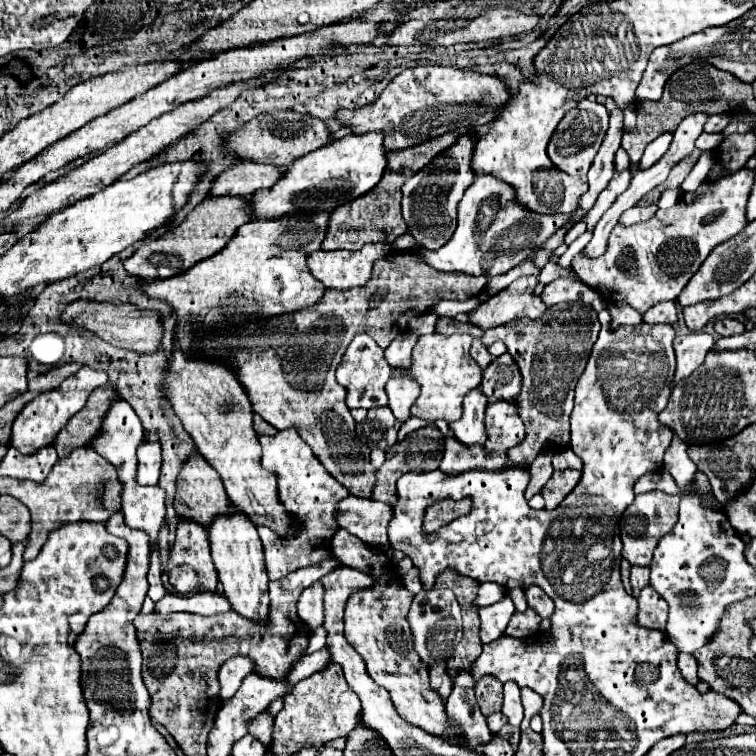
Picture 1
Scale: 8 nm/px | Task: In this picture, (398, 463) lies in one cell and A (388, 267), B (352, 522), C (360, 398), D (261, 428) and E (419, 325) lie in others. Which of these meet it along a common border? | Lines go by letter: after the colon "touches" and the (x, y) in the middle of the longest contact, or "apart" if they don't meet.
A: touches (374, 484)
B: touches (381, 501)
C: apart
D: apart
E: apart

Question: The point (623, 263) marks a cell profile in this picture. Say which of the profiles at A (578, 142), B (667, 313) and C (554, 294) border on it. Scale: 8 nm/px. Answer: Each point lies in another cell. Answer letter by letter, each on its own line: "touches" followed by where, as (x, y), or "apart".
A: apart
B: touches (657, 303)
C: touches (592, 289)

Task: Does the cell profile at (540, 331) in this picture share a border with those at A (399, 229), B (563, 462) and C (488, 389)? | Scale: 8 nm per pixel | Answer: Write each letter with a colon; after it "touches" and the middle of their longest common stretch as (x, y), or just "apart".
A: apart
B: touches (562, 448)
C: touches (519, 372)

